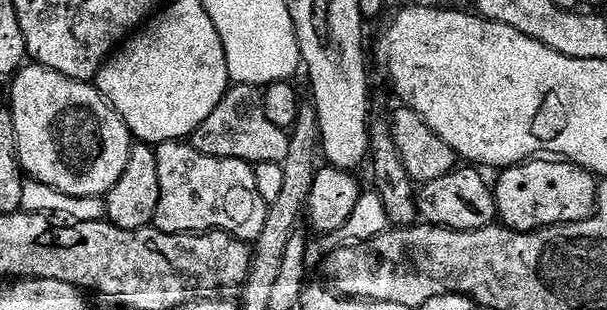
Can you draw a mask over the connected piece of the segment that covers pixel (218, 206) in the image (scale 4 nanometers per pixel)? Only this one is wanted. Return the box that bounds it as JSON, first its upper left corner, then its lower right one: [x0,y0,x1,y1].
[152,140,269,240]

